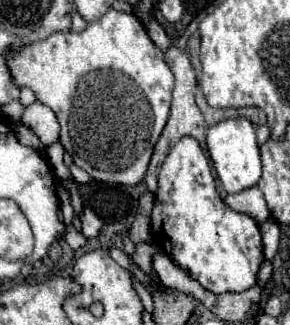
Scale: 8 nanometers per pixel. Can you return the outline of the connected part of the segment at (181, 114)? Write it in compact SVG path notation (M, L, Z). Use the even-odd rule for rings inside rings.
M170 47L170 49L166 51L166 63L170 65L170 69L172 69L172 73L174 73L174 77L176 77L176 85L174 85L174 95L172 95L168 123L166 123L166 127L164 127L164 131L162 131L158 143L156 143L156 149L154 149L154 155L152 155L152 159L150 159L148 173L146 173L146 179L144 179L146 185L148 185L148 189L150 189L152 193L154 193L154 189L156 189L156 177L158 177L158 173L160 173L160 167L162 167L166 155L170 153L172 145L176 145L182 137L190 135L190 137L198 139L201 147L206 149L206 134L208 129L212 126L206 123L206 119L204 119L202 113L200 113L200 107L198 107L198 103L196 103L196 97L204 97L204 91L202 91L202 87L200 87L200 79L202 79L202 77L198 78L194 69L192 69L190 57L188 57L184 51L180 51L178 47Z

